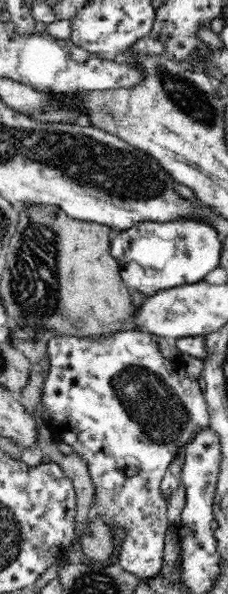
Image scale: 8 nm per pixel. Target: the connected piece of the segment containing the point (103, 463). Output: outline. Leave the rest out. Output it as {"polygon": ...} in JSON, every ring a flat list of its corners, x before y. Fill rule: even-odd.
{"polygon":[[132,328,129,331,115,331,103,337,54,335,47,339,45,343,47,345,48,359,50,359,50,370,48,370,46,378,44,378,41,402,44,409,46,409,47,420,49,421,52,418,52,420,58,421,58,426,62,430,62,436,58,440,62,440,72,446,74,452,84,457,86,463,88,463,88,472,92,477,92,481,94,481,95,492,92,511,96,514,103,512,108,524,123,527,125,533,124,545,120,548,120,554,117,554,118,561,116,561,116,564,139,578,152,578,164,565,163,552,168,540,167,531,171,526,167,516,167,501,160,490,160,481,167,472,168,466,178,457,178,450,182,446,186,446,200,430,209,426,208,405,203,393,201,380,190,378,182,361,170,361,165,358,160,353,160,349,158,349,158,337,155,334,145,333,136,328]]}

